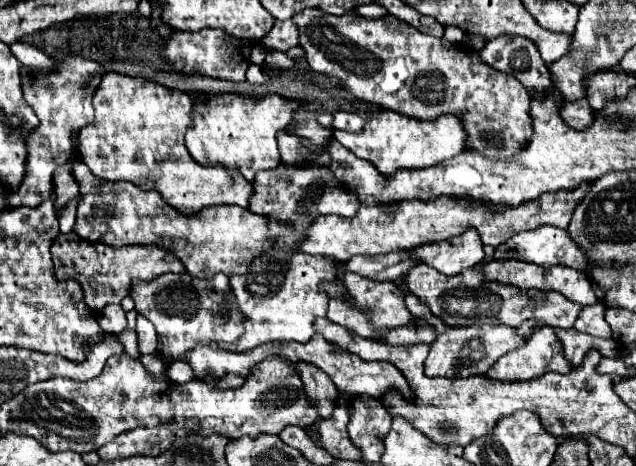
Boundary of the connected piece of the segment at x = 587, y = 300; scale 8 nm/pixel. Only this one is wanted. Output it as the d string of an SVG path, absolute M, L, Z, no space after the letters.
M489 261L483 267L483 281L499 281L503 285L515 285L517 289L529 291L529 289L539 289L539 291L555 291L561 293L563 297L567 297L569 301L579 303L581 307L585 305L593 305L597 301L591 281L585 273L579 273L575 269L567 269L567 267L555 267L555 269L539 269L539 265L527 265L523 261Z

